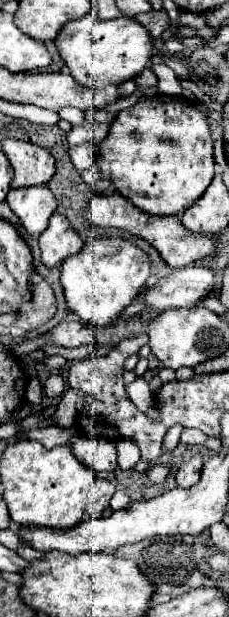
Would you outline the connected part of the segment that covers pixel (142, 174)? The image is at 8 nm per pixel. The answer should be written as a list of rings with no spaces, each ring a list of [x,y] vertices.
[[[147,96],[135,106],[121,110],[109,126],[109,134],[99,146],[103,154],[99,168],[103,178],[113,180],[115,190],[129,198],[137,208],[153,216],[177,216],[183,214],[211,184],[213,180],[213,138],[207,118],[199,112],[197,102],[183,96]]]

